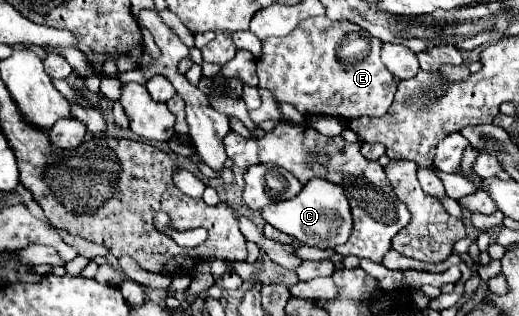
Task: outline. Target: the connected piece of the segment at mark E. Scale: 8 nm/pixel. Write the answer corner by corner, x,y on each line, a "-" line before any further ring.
327,16
307,18
283,38
267,38
257,60
257,76
259,88
271,90
277,100
293,104
303,116
327,114
345,120
359,116
383,116
397,92
395,76
381,62
381,40
373,38
367,30
353,22
331,22

